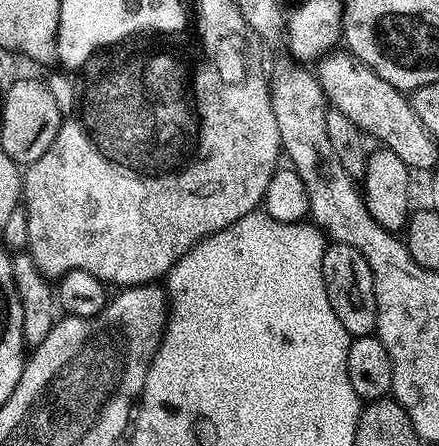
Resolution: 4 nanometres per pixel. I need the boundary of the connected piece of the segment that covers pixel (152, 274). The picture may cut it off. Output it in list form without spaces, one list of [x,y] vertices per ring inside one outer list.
[[[267,117],[267,121],[259,121],[259,125],[255,125],[255,129],[259,129],[259,133],[197,133],[197,153],[199,149],[199,158],[195,162],[192,160],[186,167],[180,168],[173,173],[155,175],[152,181],[139,181],[142,173],[138,177],[131,177],[134,169],[130,173],[119,173],[119,169],[115,169],[115,166],[117,166],[116,161],[111,161],[107,157],[99,161],[100,157],[102,157],[101,151],[91,142],[90,137],[87,136],[87,130],[83,128],[82,124],[78,120],[64,120],[59,126],[59,134],[53,139],[49,151],[45,151],[45,155],[41,155],[41,159],[37,159],[33,164],[26,166],[25,172],[22,174],[23,196],[21,198],[21,205],[22,208],[27,210],[29,229],[26,252],[30,253],[36,268],[48,279],[64,277],[69,271],[89,271],[89,275],[93,275],[98,281],[104,283],[124,281],[122,284],[130,287],[132,285],[150,285],[166,278],[167,272],[202,237],[208,237],[225,227],[229,227],[233,223],[237,223],[237,219],[256,212],[264,204],[267,188],[277,168],[275,160],[281,157],[281,146],[279,144],[277,123],[271,125],[271,117]]]

